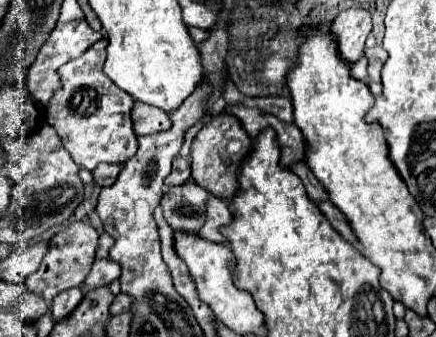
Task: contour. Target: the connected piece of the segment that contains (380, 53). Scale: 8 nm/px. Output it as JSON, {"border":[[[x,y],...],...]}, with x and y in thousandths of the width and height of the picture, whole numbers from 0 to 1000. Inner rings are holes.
{"border":[[[867,131],[862,142],[839,148],[839,166],[844,166],[844,178],[849,178],[849,196],[844,196],[849,237],[853,237],[853,243],[872,243],[872,214],[876,214],[876,196],[881,196],[881,184],[885,184],[885,148]]]}

